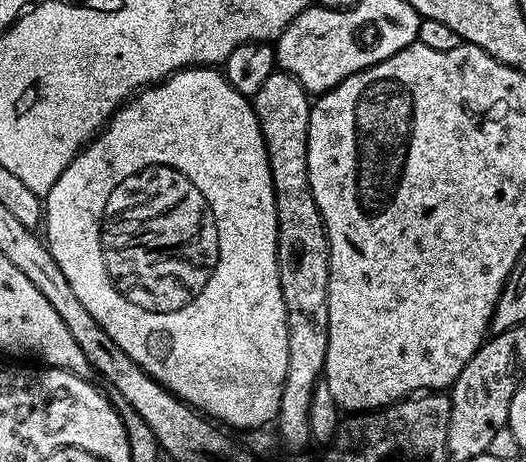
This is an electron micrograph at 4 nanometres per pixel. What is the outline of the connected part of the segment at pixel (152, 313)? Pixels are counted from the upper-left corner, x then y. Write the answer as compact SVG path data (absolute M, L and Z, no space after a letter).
M207 65L175 71L170 78L163 79L162 82L155 83L137 92L129 100L128 105L119 107L110 116L109 123L102 128L100 134L91 139L82 148L81 152L74 156L74 160L68 165L68 169L64 169L64 173L60 173L60 177L55 179L53 185L45 192L45 227L44 238L46 246L50 248L52 257L56 257L56 265L60 265L60 269L64 269L64 277L68 277L68 285L72 285L72 290L76 292L76 297L80 297L80 302L84 304L84 309L88 309L88 313L92 313L92 317L96 317L96 321L102 326L104 333L108 333L108 337L112 337L112 341L116 341L116 345L120 345L120 349L124 349L124 353L128 353L128 357L132 357L132 361L136 361L136 365L143 367L151 379L161 383L171 393L183 399L185 403L189 403L191 407L205 413L211 420L217 421L219 424L227 423L227 425L222 424L227 428L242 427L241 429L253 429L255 427L266 427L269 424L269 419L271 422L277 416L278 406L280 405L280 393L284 389L284 381L288 373L288 329L286 328L286 306L284 305L282 290L280 289L280 273L278 272L278 210L276 209L276 197L274 196L266 142L254 112L254 104L247 96L241 95L236 89L232 89L232 85L226 80L225 74L221 70Z

